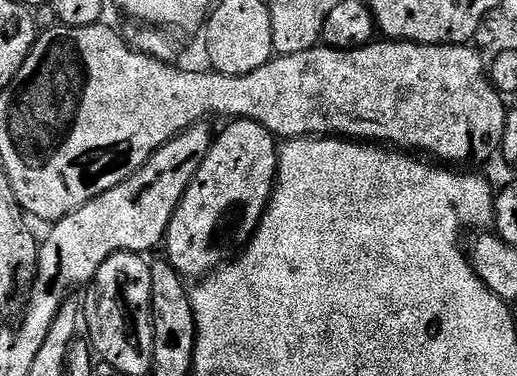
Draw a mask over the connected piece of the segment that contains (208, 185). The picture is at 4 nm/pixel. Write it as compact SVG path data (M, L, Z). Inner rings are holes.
M232 119L227 124L215 134L210 155L194 175L168 228L167 260L188 279L208 276L247 246L276 187L277 138L256 121Z

